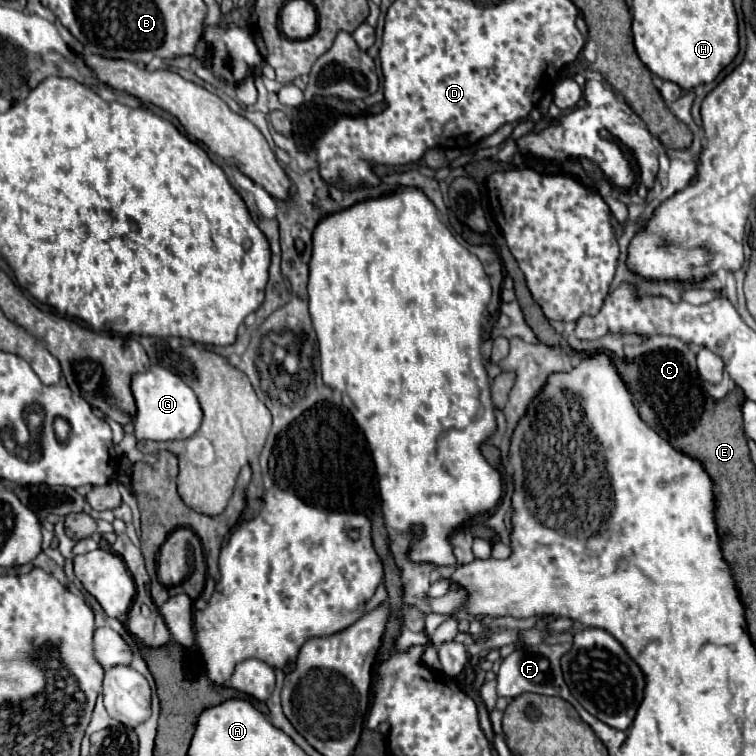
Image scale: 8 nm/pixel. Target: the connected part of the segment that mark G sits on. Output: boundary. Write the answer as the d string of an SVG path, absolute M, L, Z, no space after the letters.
M154 367L132 377L132 395L136 401L134 435L138 441L174 441L192 437L202 423L202 409L194 391L164 367Z

